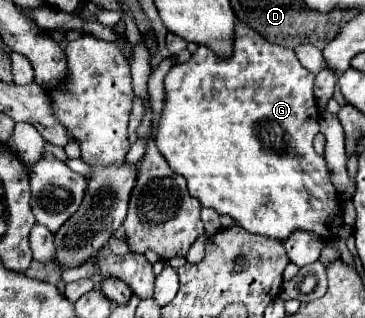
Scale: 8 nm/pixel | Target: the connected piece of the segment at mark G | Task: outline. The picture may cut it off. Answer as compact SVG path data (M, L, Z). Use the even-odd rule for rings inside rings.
M238 22L234 56L230 60L220 60L206 46L198 46L186 64L176 64L166 74L166 98L156 130L156 146L170 168L186 178L188 190L202 206L234 218L244 230L276 240L286 240L296 230L304 230L332 240L344 222L326 162L312 148L320 122L312 86L314 74L298 62L292 48L270 44L258 32Z

